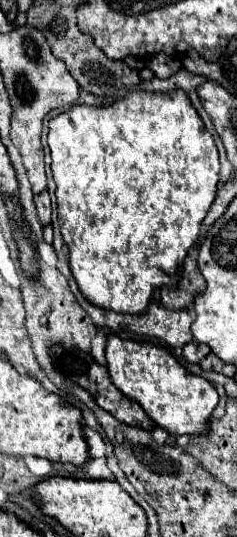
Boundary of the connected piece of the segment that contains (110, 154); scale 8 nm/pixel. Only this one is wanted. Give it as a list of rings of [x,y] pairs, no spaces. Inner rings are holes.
[[[180,89],[172,93],[150,93],[150,91],[132,91],[124,99],[114,101],[112,105],[92,107],[92,105],[74,105],[68,111],[60,113],[50,121],[48,145],[52,151],[52,173],[56,181],[56,199],[58,199],[58,221],[64,241],[70,247],[70,269],[74,279],[84,293],[84,297],[96,307],[110,309],[116,313],[144,313],[152,291],[162,285],[176,285],[176,277],[180,277],[180,265],[192,245],[198,243],[200,225],[216,197],[218,191],[218,149],[214,145],[214,137],[206,131],[200,115],[192,107],[190,99]]]

